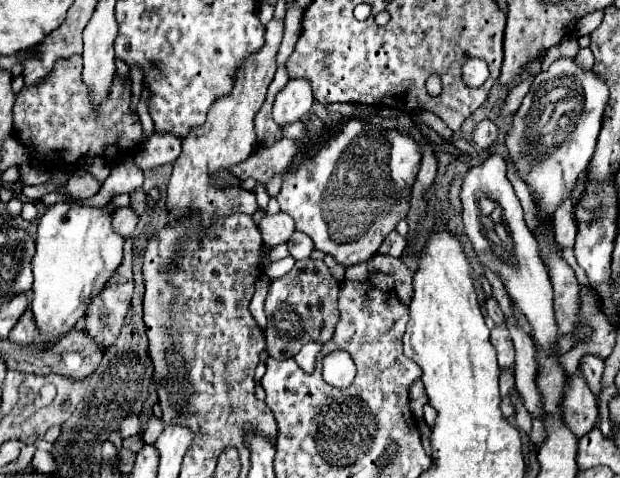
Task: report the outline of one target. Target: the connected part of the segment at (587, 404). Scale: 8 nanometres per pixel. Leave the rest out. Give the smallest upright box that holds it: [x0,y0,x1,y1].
[562,369,598,437]

